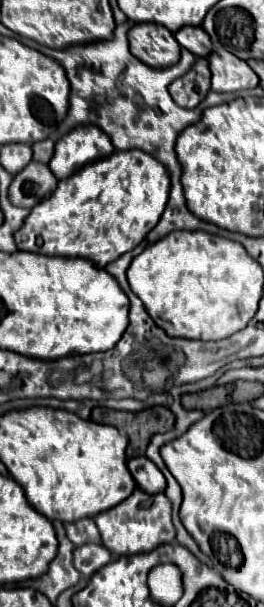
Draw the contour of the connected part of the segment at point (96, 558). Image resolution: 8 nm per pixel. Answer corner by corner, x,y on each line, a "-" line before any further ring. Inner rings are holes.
82,545
74,549
74,567
84,575
92,577
98,569
102,569
112,559
110,551
104,545

